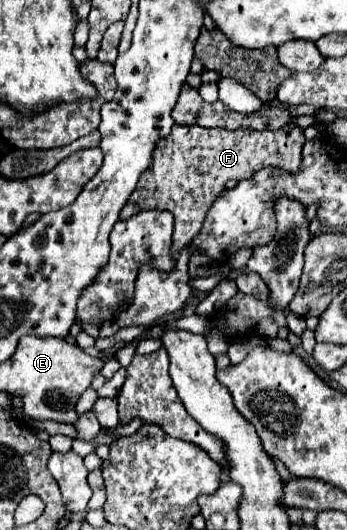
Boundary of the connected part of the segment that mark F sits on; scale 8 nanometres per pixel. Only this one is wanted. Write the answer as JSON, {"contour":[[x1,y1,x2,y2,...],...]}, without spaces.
{"contour":[[173,125,169,137,159,141,153,163,143,177,131,201,121,209,121,219,129,219,143,209,167,209,175,215,175,259,179,249,199,235,207,211,213,201,225,191,229,179,247,179,255,171,277,165,283,171,297,173,301,167,301,149,305,143,303,129,283,127,277,131,253,131,253,129,209,129,201,125]]}

